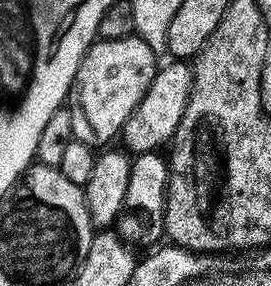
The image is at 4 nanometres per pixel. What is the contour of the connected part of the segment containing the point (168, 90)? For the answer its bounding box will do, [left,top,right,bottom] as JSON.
[122,60,192,155]

